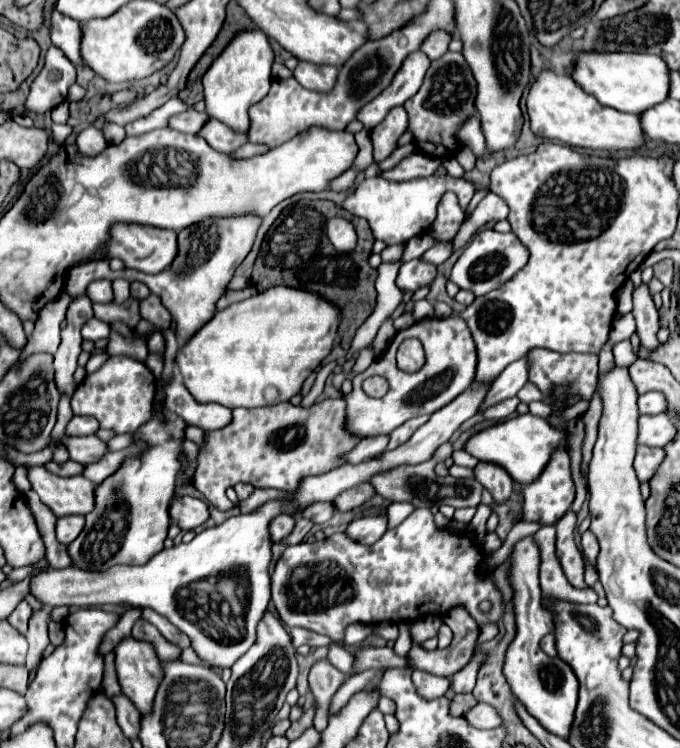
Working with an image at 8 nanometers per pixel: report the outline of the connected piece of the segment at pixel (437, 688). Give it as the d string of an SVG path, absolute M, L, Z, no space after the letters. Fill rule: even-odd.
M414 670L412 674L414 686L418 688L418 692L424 698L438 698L444 696L450 688L450 678L442 678L442 676L434 676L434 674L426 674L422 670Z

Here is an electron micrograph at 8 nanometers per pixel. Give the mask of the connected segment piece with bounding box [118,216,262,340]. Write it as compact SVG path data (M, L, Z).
M238 216L238 218L208 218L200 224L184 228L178 232L178 256L172 268L148 276L138 270L122 270L120 278L136 278L148 284L150 292L158 294L164 306L170 310L172 318L178 324L178 338L188 340L198 328L202 328L214 314L216 300L224 294L226 284L230 282L238 264L248 256L256 230L260 226L256 216Z

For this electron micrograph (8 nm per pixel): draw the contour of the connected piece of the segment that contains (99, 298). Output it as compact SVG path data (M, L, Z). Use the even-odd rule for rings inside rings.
M96 280L96 282L92 282L92 284L88 286L86 296L88 296L92 302L102 302L102 304L114 302L114 292L112 292L110 280Z

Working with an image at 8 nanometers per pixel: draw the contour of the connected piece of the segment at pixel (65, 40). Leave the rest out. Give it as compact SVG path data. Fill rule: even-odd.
M56 10L52 12L52 30L50 30L52 44L60 48L74 66L84 66L84 60L80 56L80 28L82 28L80 22Z

